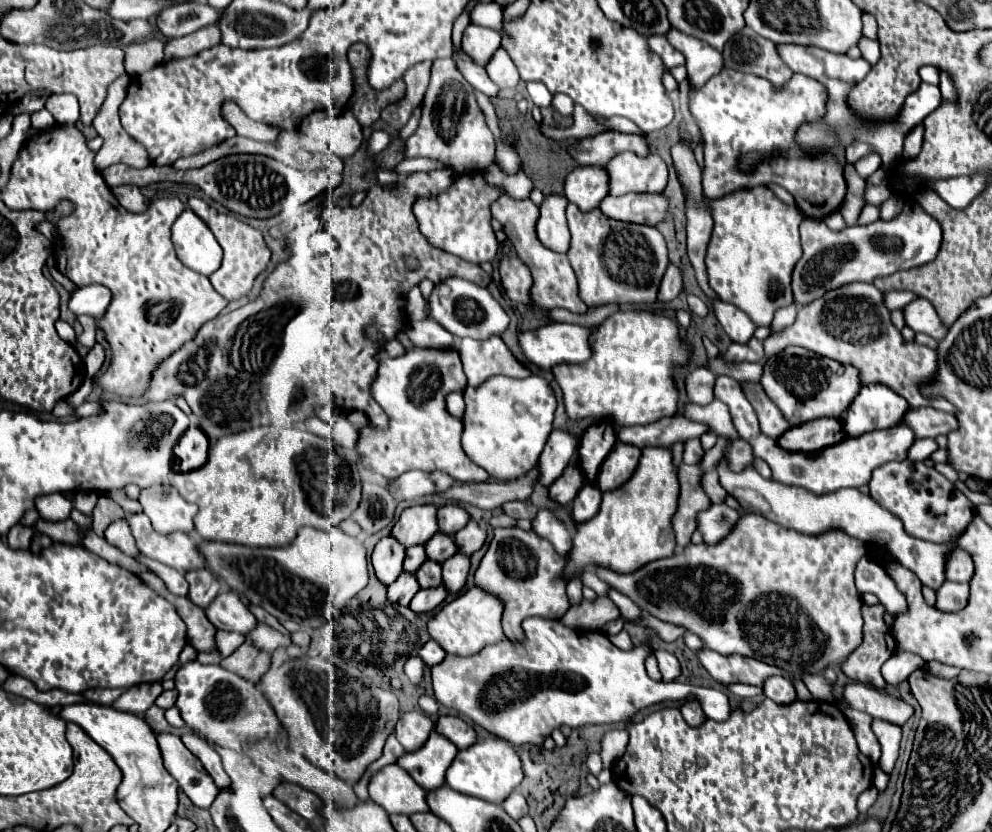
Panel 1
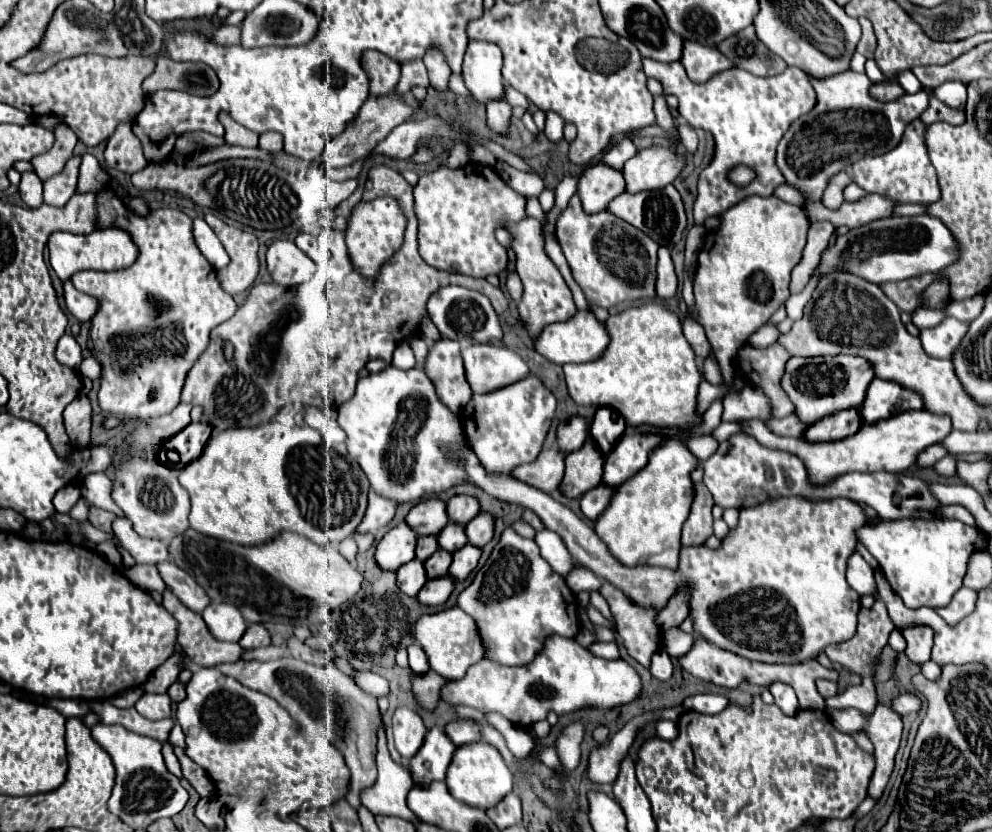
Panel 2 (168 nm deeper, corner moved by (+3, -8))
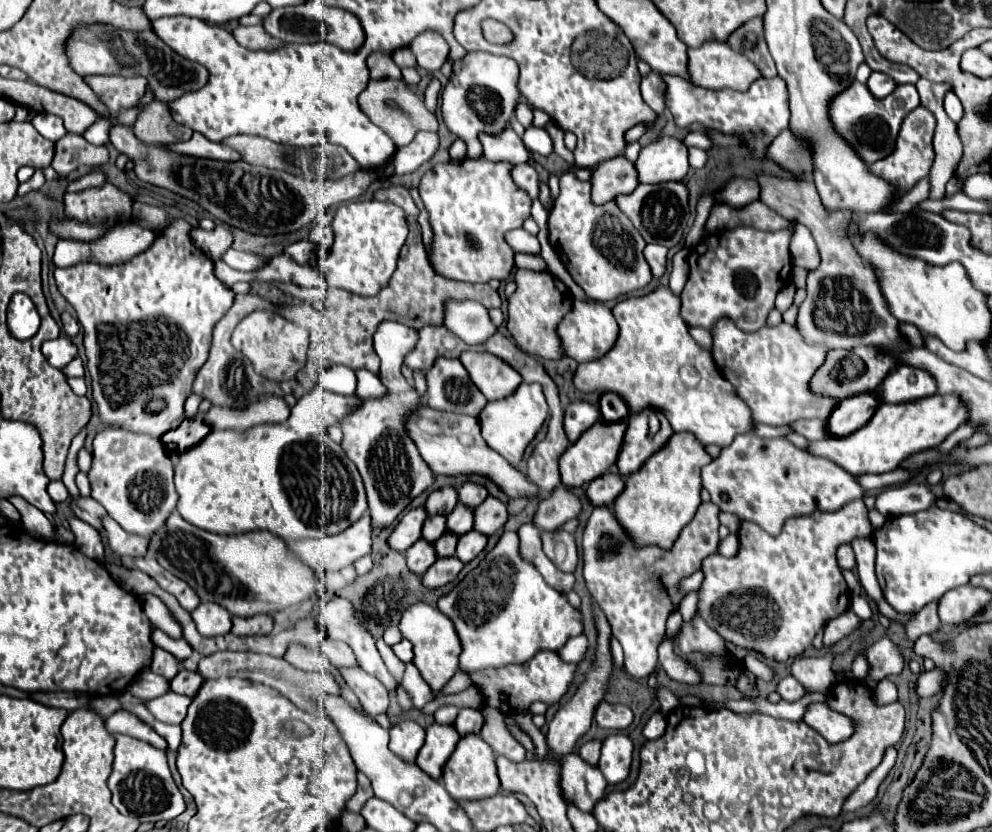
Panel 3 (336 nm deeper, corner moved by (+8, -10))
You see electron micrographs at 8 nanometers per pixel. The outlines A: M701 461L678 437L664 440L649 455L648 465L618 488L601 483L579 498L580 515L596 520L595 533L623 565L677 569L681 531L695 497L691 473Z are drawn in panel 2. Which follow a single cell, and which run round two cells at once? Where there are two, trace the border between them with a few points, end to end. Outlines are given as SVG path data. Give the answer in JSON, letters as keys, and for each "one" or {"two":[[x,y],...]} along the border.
{"A":{"two":[[616,488],[607,505],[596,517],[596,520]]}}

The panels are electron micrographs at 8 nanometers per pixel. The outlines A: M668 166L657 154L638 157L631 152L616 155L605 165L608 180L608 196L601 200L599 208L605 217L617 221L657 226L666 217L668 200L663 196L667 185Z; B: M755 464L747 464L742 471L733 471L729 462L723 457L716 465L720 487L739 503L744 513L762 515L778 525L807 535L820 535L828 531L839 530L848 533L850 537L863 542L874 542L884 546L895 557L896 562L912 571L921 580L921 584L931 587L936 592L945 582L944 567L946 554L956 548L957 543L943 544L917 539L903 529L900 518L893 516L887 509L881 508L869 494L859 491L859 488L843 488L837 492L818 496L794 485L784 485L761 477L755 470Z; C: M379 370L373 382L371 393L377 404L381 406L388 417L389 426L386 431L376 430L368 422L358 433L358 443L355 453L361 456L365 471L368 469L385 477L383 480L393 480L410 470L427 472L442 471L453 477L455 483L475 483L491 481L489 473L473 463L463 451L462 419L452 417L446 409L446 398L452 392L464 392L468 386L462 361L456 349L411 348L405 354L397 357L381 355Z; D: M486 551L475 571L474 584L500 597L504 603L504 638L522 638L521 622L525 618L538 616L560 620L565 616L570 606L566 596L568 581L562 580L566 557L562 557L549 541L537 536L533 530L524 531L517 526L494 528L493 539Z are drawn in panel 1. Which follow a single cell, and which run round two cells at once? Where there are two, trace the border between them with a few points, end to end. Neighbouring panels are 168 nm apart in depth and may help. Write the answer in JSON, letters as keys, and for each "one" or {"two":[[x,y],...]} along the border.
{"A":{"two":[[662,192],[631,192],[619,196],[608,196]]},"B":"one","C":"one","D":"one"}

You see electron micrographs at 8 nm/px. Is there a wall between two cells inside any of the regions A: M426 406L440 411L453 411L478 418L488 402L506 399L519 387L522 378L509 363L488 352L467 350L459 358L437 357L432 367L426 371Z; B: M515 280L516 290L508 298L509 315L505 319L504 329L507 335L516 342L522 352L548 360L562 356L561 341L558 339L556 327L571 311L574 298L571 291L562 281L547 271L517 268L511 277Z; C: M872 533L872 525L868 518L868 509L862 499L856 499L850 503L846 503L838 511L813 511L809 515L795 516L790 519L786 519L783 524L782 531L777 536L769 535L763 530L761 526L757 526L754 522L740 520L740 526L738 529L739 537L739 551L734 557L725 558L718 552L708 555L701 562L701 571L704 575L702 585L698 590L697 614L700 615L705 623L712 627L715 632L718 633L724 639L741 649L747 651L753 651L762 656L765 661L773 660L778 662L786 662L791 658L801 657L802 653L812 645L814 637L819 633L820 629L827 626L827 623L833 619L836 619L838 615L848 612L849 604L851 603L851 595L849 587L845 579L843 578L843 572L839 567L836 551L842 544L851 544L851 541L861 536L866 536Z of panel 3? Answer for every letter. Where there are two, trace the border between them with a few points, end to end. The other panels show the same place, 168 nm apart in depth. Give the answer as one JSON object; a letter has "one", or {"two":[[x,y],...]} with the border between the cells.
{"A":{"two":[[458,358],[470,380],[486,398],[487,402]]},"B":"one","C":"one"}

